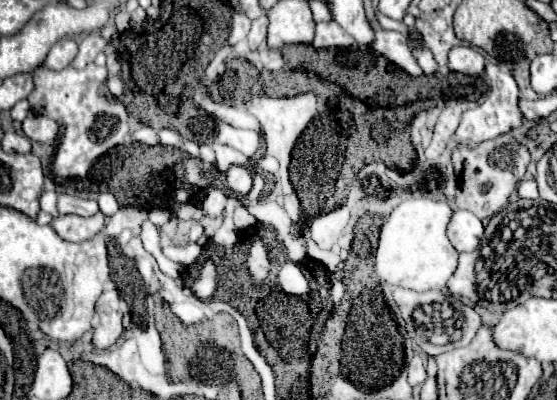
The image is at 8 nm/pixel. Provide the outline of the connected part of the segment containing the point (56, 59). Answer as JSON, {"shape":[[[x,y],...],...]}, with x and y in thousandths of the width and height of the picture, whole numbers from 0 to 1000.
{"shape":[[[113,95],[113,100],[102,105],[102,110],[92,120],[92,130],[88,130],[84,150],[81,150],[81,170],[113,175],[113,170],[120,170],[120,165],[131,155],[131,145],[138,140],[138,105],[135,105],[131,95]]]}

